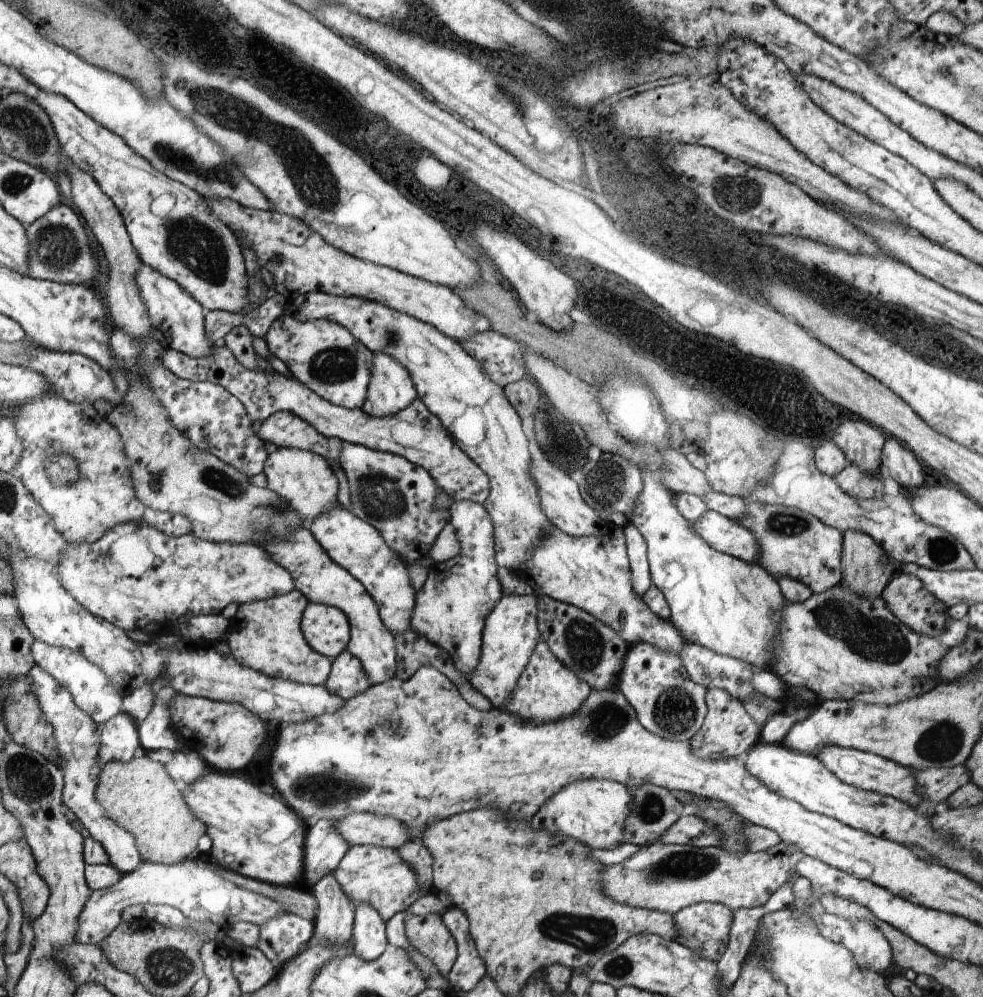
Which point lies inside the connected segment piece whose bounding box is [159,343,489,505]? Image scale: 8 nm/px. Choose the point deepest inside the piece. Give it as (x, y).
(414, 433)

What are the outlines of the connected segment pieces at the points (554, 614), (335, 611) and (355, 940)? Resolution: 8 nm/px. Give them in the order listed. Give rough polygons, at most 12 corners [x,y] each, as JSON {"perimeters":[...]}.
{"perimeters":[[[536,595],[541,640],[593,691],[628,648],[583,609]],[[309,603],[306,642],[330,660],[349,644],[349,619],[337,607]],[[369,905],[354,910],[349,942],[360,959],[386,948],[386,923]]]}

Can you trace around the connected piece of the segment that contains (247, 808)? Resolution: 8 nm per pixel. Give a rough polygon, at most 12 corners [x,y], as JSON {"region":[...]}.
{"region":[[241,776],[185,788],[211,862],[272,885],[304,862],[303,820]]}

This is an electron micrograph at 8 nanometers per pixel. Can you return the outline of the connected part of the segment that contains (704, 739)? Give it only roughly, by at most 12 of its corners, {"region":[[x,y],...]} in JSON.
{"region":[[724,690],[687,741],[698,759],[742,757],[760,728]]}

